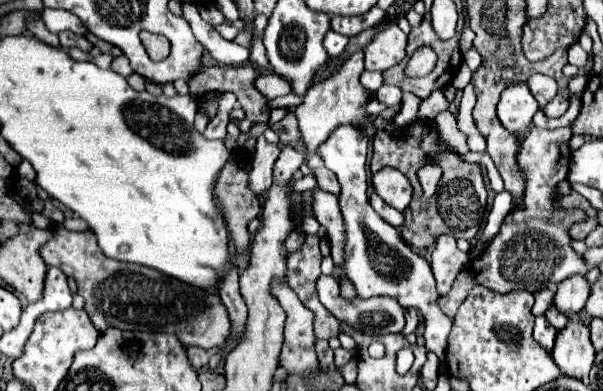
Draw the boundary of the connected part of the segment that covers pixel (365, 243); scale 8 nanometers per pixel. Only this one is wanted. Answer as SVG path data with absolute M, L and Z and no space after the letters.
M339 125L325 143L319 145L319 155L327 169L331 169L341 185L339 205L345 219L347 229L347 243L345 243L345 271L347 277L357 287L359 297L371 295L389 295L397 297L405 307L417 307L427 321L425 341L427 349L439 357L439 363L445 363L445 349L447 337L451 333L453 321L439 309L437 299L439 293L435 291L433 273L429 269L429 261L419 257L411 251L411 247L401 239L399 231L385 223L369 205L367 199L367 147L371 137L363 127L355 125Z

